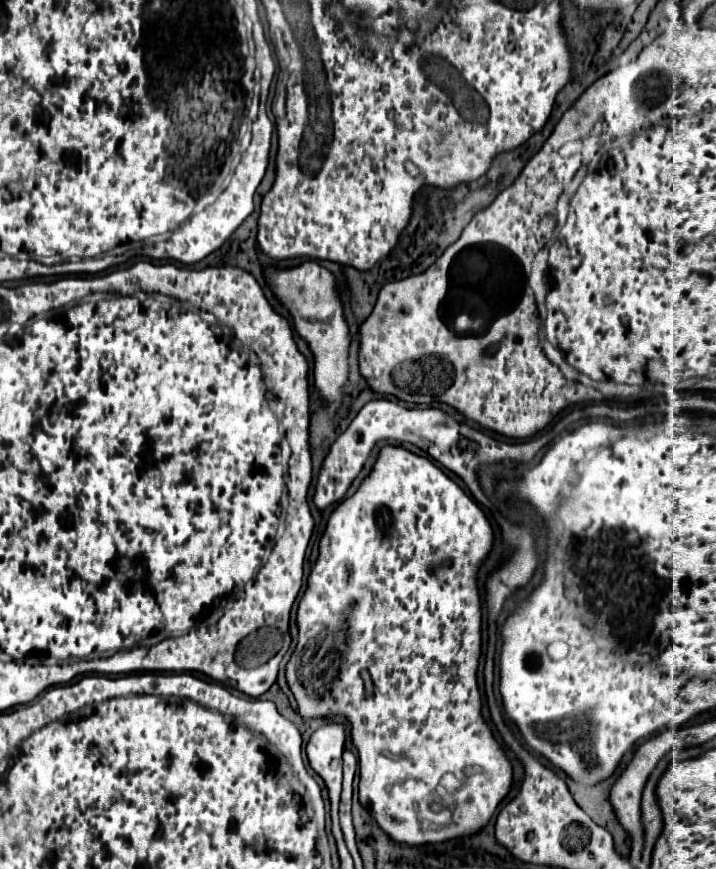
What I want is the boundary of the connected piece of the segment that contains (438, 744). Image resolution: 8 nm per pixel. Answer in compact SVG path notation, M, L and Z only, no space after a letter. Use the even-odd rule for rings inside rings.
M385 445L377 455L377 461L373 463L371 473L363 479L359 489L351 497L343 499L337 505L337 509L331 513L327 527L325 527L325 533L319 541L319 557L317 557L317 561L311 569L311 575L307 579L307 589L299 601L299 609L297 609L299 639L297 639L295 651L291 653L291 659L285 667L285 677L287 677L289 689L297 701L297 713L303 719L315 719L315 717L331 719L331 717L341 715L349 721L351 741L359 753L359 771L361 771L359 801L371 813L375 823L395 843L405 843L405 845L417 847L417 845L431 845L431 843L441 843L441 841L449 841L455 837L479 833L489 823L497 805L505 799L505 795L511 789L513 767L511 767L507 753L497 743L495 735L491 733L491 729L487 727L487 723L481 715L483 705L481 705L481 693L479 693L479 685L477 685L477 667L479 667L479 657L481 657L481 591L479 591L477 575L479 575L479 569L485 563L487 555L491 553L491 549L493 549L493 529L491 529L485 513L453 479L449 479L427 457L415 455L403 447ZM445 773L451 773L461 781L461 787L457 791L449 793L439 783L439 779ZM421 821L427 821L429 825L435 825L439 829L435 829L435 831L423 829Z

